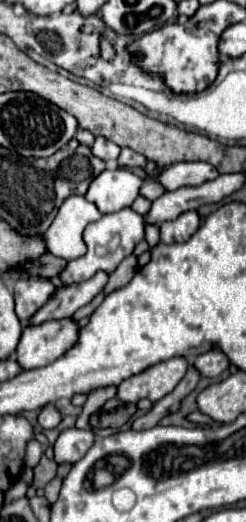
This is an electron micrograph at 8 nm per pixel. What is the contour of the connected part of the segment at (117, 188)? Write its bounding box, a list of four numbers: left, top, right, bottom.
[85,169,143,213]

